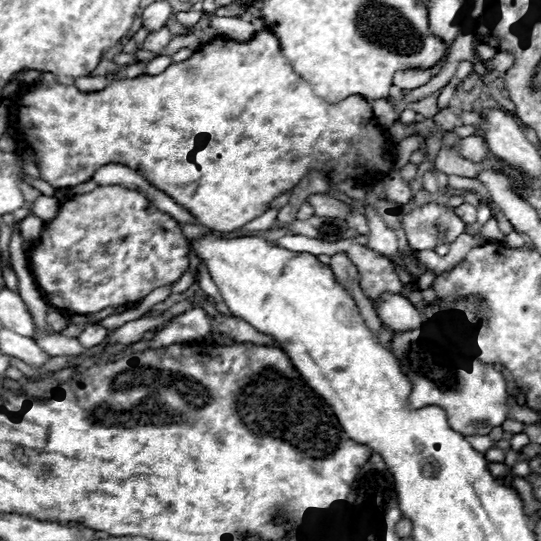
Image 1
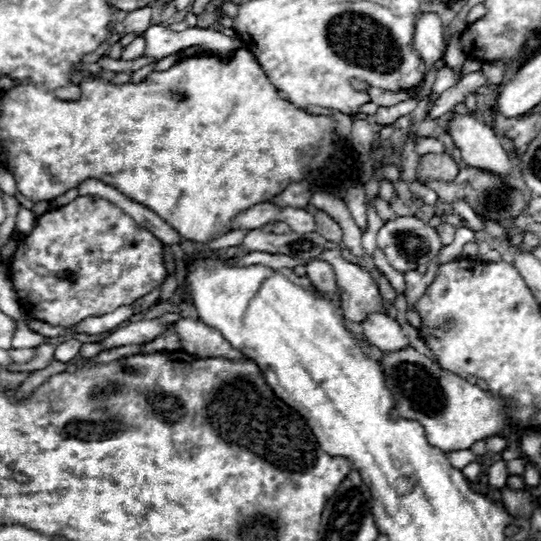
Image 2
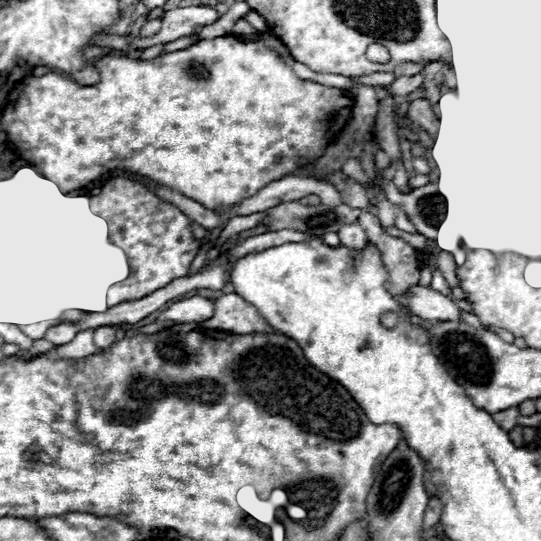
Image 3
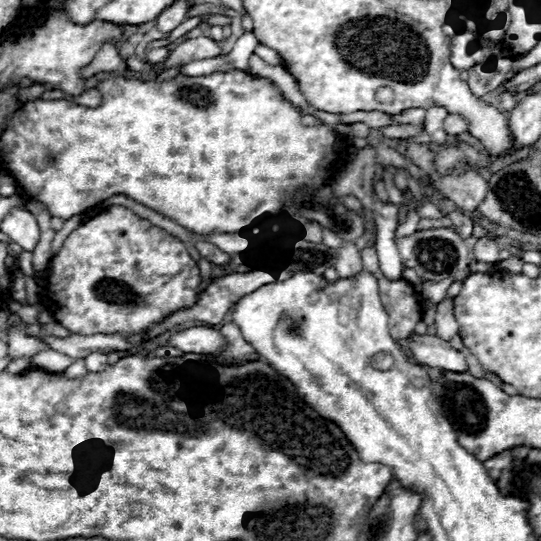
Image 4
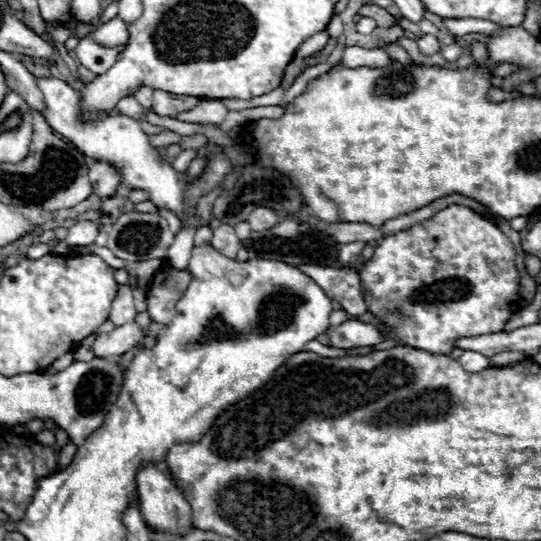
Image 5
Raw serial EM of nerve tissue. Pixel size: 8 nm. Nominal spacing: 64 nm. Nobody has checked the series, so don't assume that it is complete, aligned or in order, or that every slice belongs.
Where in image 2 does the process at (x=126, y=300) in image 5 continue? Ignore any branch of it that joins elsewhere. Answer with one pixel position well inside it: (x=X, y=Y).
(x=417, y=283)

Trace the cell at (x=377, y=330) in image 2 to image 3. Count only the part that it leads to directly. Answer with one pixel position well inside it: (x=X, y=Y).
(x=424, y=301)

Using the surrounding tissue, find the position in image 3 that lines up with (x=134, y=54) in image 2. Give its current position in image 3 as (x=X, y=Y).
(x=154, y=37)

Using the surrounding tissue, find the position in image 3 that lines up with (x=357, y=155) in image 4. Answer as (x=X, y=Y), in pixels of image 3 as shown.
(x=351, y=115)

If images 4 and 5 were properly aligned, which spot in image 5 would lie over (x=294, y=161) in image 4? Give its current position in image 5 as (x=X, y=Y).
(x=282, y=150)

